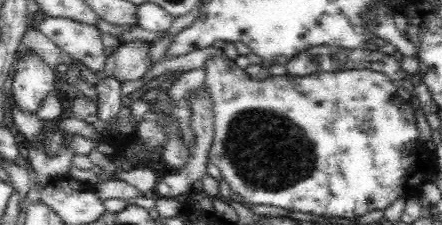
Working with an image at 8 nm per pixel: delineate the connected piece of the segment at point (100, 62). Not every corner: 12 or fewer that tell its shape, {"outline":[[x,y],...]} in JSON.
{"outline":[[46,16],[38,30],[95,75],[106,65],[103,32]]}

